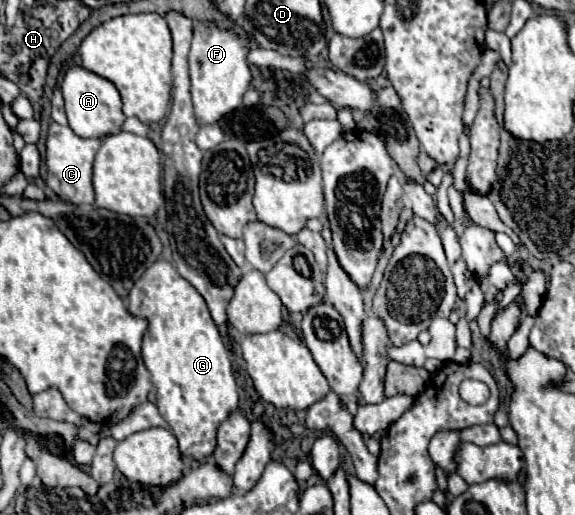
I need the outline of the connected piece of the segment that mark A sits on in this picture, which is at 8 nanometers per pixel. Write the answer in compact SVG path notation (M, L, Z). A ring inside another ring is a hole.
M72 65L64 73L60 89L64 95L64 103L66 103L68 125L76 135L80 135L80 137L106 137L106 135L114 135L120 131L120 125L126 117L122 113L120 93L114 83L110 83L108 79L104 79L84 67Z

